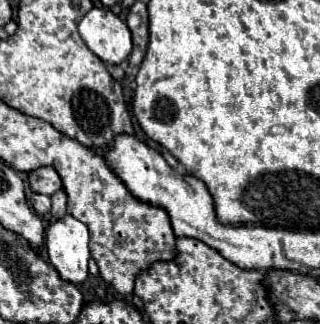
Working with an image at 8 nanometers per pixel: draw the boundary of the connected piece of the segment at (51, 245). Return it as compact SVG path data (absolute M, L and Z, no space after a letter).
M73 216L51 222L45 232L45 248L49 264L59 272L59 278L69 284L83 284L87 280L89 230Z

